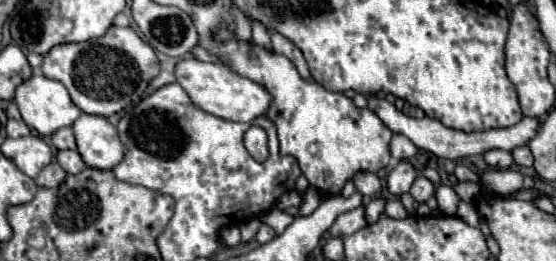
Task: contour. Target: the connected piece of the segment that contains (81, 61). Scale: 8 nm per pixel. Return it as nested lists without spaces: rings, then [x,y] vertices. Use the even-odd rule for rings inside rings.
[[[113,25],[103,37],[85,43],[65,43],[53,47],[43,57],[43,75],[61,81],[73,103],[91,115],[109,117],[131,109],[141,101],[149,81],[159,75],[159,59],[151,45],[147,45],[131,27]]]

